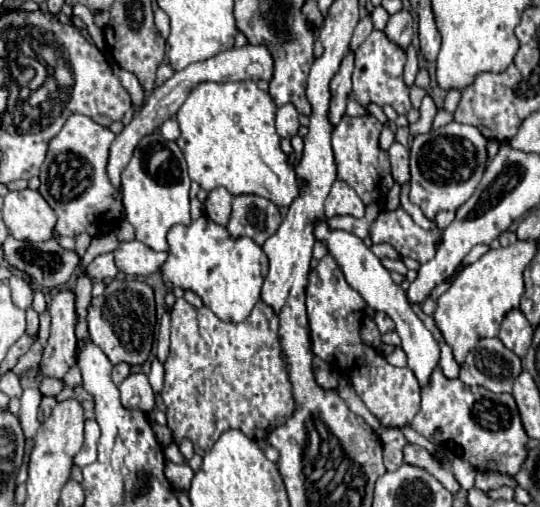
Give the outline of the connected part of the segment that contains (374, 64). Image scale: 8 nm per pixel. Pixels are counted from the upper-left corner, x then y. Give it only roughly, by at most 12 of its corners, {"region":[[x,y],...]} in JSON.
{"region":[[374,29],[356,49],[350,99],[412,109],[406,51]]}

